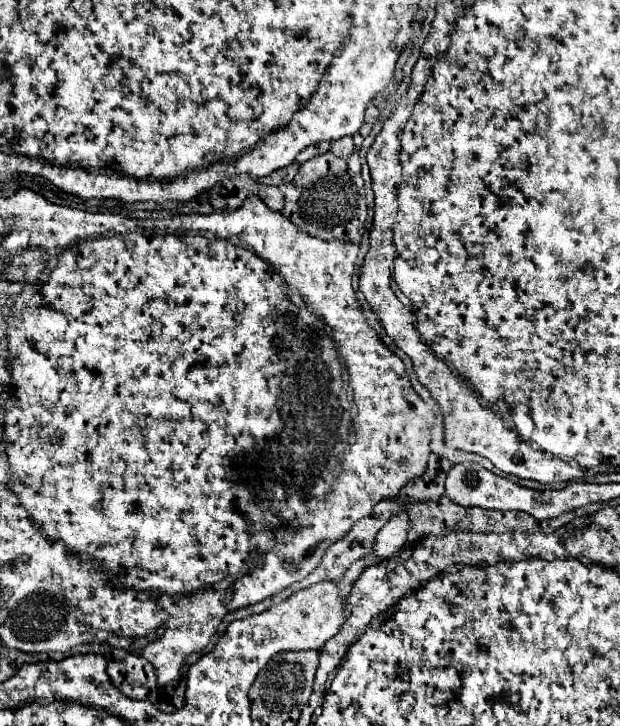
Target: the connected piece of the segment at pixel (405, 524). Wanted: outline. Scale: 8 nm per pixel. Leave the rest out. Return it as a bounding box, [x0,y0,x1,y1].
[371,512,409,558]

